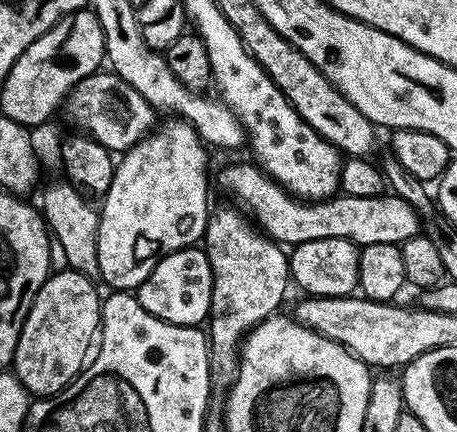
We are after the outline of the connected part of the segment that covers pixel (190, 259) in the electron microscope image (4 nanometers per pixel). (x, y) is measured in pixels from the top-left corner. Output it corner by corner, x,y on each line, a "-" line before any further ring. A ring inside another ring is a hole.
190,247
161,257
155,271
151,271
135,290
135,296
143,308
155,315
155,319
163,319
172,325
197,327
208,318
212,290
211,263
204,248

